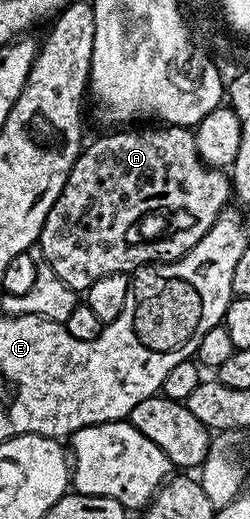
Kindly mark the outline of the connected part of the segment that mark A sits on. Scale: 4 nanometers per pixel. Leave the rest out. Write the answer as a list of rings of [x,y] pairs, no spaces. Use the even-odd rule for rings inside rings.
[[[169,124],[167,126],[144,126],[141,128],[144,128],[141,132],[112,130],[109,131],[112,132],[109,136],[100,136],[92,145],[89,143],[74,162],[69,177],[66,178],[65,188],[62,190],[61,196],[54,202],[53,208],[45,218],[45,224],[42,226],[38,241],[38,249],[40,248],[41,252],[39,255],[42,257],[43,263],[48,264],[54,270],[54,274],[58,274],[58,278],[62,278],[62,282],[66,282],[66,286],[77,294],[87,293],[88,288],[94,286],[94,282],[98,282],[98,278],[106,278],[106,274],[114,274],[115,272],[131,274],[136,269],[141,268],[143,264],[181,260],[191,248],[198,246],[198,242],[202,242],[206,230],[210,230],[210,226],[214,226],[216,219],[220,217],[225,208],[229,207],[230,201],[233,199],[234,193],[229,173],[218,168],[209,168],[200,159],[196,145],[196,134],[191,127]]]

